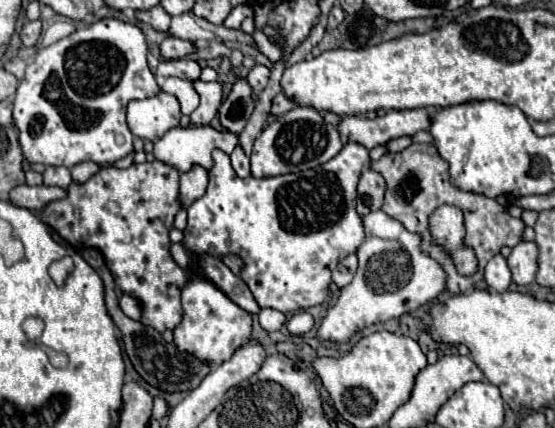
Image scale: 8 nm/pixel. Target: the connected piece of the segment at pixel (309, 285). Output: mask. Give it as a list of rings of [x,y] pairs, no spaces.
[[[349,141],[333,159],[321,165],[309,179],[301,175],[241,179],[233,171],[229,155],[221,149],[213,151],[213,161],[215,165],[209,171],[207,193],[187,209],[187,227],[183,229],[181,245],[195,257],[203,253],[217,259],[229,253],[239,255],[245,263],[241,269],[241,277],[249,285],[259,307],[271,307],[281,313],[291,313],[297,309],[307,309],[323,303],[329,295],[333,267],[349,253],[355,253],[365,239],[363,221],[355,211],[355,199],[357,181],[365,163],[369,161],[369,151],[363,145]]]

